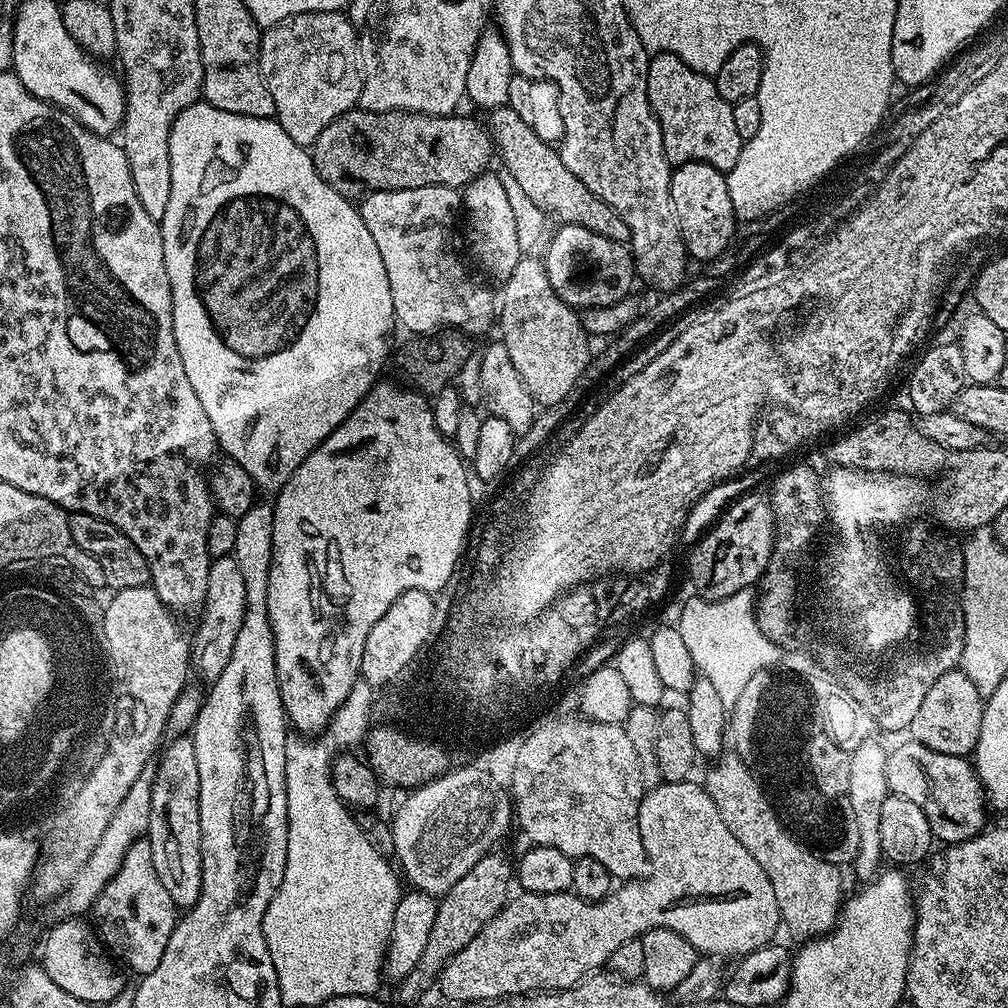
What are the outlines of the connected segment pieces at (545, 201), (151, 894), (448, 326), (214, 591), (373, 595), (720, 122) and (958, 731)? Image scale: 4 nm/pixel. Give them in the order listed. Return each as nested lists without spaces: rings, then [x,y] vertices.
[[[507,106],[502,108],[491,109],[487,113],[486,127],[489,134],[492,135],[492,143],[495,151],[498,153],[498,160],[502,165],[503,171],[509,172],[511,177],[519,183],[531,201],[535,203],[540,210],[544,212],[546,217],[551,218],[557,225],[569,224],[570,226],[586,226],[586,230],[594,230],[594,234],[602,234],[602,238],[610,238],[614,242],[627,245],[630,241],[630,226],[626,226],[626,222],[620,220],[619,214],[611,208],[606,202],[602,202],[602,198],[598,198],[589,188],[578,178],[574,178],[574,174],[570,174],[570,170],[566,170],[566,162],[562,162],[559,151],[555,147],[552,148],[539,135],[537,129],[531,128],[526,122],[522,122],[522,118],[518,118],[518,114],[513,108]]]
[[[147,838],[134,841],[130,850],[126,850],[122,866],[118,866],[118,872],[98,894],[90,916],[96,919],[94,928],[105,949],[125,969],[133,968],[137,977],[158,970],[158,962],[162,962],[162,954],[166,954],[166,942],[170,942],[170,934],[178,919],[178,909],[170,894],[166,894],[166,886],[158,882],[158,874],[154,874]]]
[[[431,184],[410,190],[370,192],[359,201],[358,207],[362,222],[366,222],[366,230],[370,230],[378,246],[378,254],[382,254],[382,266],[386,266],[386,278],[390,278],[390,298],[394,302],[394,314],[399,327],[427,334],[455,330],[469,337],[486,331],[491,324],[493,327],[498,316],[497,297],[494,292],[492,296],[487,283],[479,284],[474,277],[468,276],[455,250],[451,248],[456,215],[462,212],[462,196],[457,189]]]
[[[217,556],[208,567],[206,598],[200,614],[196,636],[194,632],[190,640],[190,664],[195,671],[196,668],[200,671],[205,682],[211,682],[226,670],[226,662],[230,662],[230,653],[234,651],[238,629],[242,627],[242,618],[246,614],[246,581],[242,578],[242,570],[238,570],[235,556]]]
[[[378,382],[364,395],[360,405],[304,459],[302,466],[294,470],[294,474],[274,496],[276,509],[270,517],[272,565],[268,579],[268,613],[270,626],[274,630],[274,646],[276,647],[274,658],[284,715],[287,723],[295,731],[297,728],[300,731],[297,733],[300,734],[323,733],[331,717],[346,701],[356,680],[361,679],[360,663],[362,650],[366,650],[366,638],[370,638],[370,630],[374,630],[374,622],[378,622],[378,618],[382,618],[382,614],[390,610],[390,602],[406,594],[406,590],[439,593],[439,588],[444,588],[451,582],[452,575],[456,572],[456,563],[460,564],[465,555],[465,541],[468,538],[474,513],[472,488],[468,485],[469,473],[466,471],[465,461],[456,449],[455,443],[438,430],[429,401],[421,393],[411,386],[399,388],[396,384],[384,383]]]
[[[657,52],[648,62],[648,97],[662,130],[669,165],[706,162],[726,174],[738,162],[745,141],[734,126],[732,105],[718,94],[713,77],[686,66],[674,54]]]
[[[963,670],[939,673],[936,676],[934,686],[930,686],[930,690],[926,690],[926,698],[922,698],[917,712],[914,713],[914,722],[910,729],[911,739],[916,740],[930,750],[938,750],[938,754],[971,757],[975,753],[978,734],[982,730],[984,702],[985,697],[981,696],[978,688],[974,686],[974,682],[970,682],[970,678],[966,678]]]

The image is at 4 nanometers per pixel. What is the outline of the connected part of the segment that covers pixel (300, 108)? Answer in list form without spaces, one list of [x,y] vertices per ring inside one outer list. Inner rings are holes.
[[[307,12],[263,29],[260,69],[274,98],[274,119],[299,144],[311,146],[336,116],[360,103],[360,42],[344,12]]]

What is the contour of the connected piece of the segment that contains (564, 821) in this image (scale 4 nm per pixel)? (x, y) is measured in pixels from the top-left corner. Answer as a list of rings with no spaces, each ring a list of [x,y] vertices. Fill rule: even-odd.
[[[583,715],[568,716],[565,720],[549,719],[549,725],[539,731],[537,735],[532,735],[532,739],[521,739],[520,749],[516,752],[516,757],[511,757],[512,762],[512,784],[510,783],[510,795],[514,801],[514,820],[526,835],[532,839],[533,845],[541,844],[550,846],[554,850],[562,850],[562,854],[577,858],[597,859],[602,866],[606,866],[611,877],[620,882],[641,879],[649,871],[650,861],[646,850],[642,846],[642,838],[638,830],[638,810],[640,809],[640,799],[644,797],[646,791],[640,771],[638,770],[638,754],[634,754],[634,745],[630,743],[630,738],[626,738],[626,730],[623,724],[611,724],[610,722],[598,722],[590,720]]]

